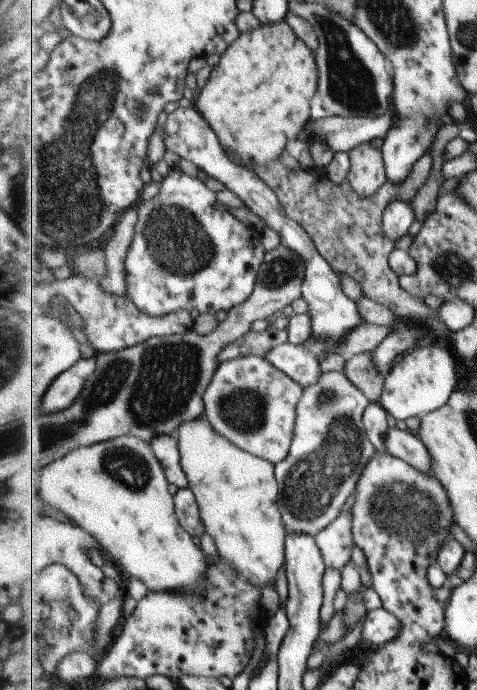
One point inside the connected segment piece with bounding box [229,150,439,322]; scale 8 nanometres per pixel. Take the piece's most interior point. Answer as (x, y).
(348, 229)

